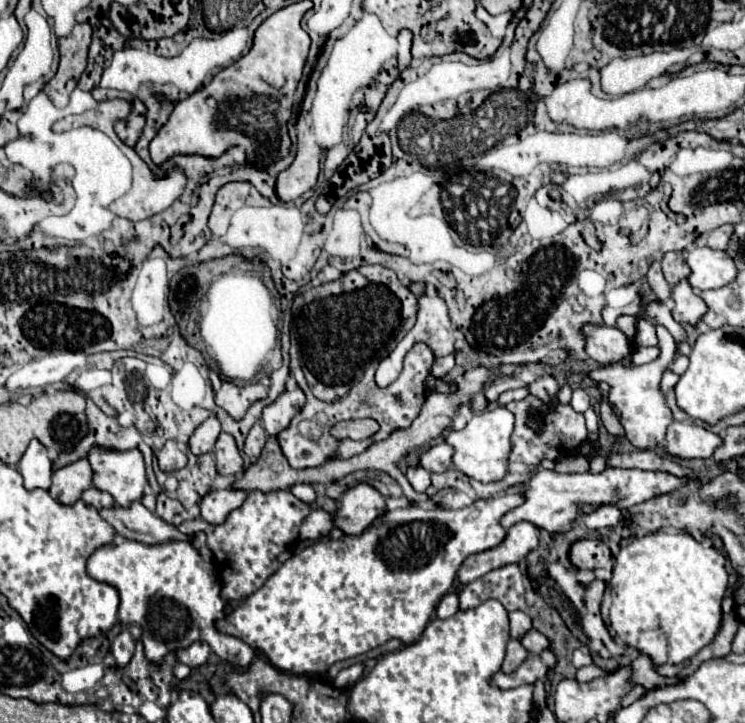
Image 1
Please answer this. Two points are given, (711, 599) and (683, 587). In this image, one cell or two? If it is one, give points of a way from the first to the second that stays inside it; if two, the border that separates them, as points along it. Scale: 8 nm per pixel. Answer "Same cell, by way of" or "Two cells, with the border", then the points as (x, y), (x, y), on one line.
Same cell, by way of (696, 589)

